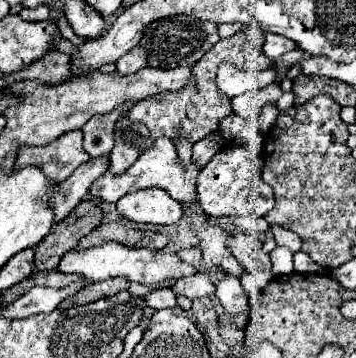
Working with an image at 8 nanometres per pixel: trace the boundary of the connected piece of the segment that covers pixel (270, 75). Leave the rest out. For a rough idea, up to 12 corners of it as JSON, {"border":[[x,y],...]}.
{"border":[[219,66],[217,86],[229,98],[257,92],[275,82],[275,68],[263,72]]}

